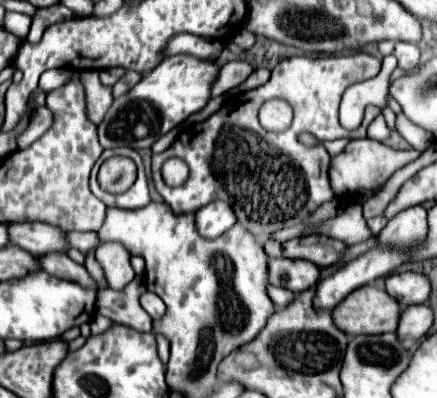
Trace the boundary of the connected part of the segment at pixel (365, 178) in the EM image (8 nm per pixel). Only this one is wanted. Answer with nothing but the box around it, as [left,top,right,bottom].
[329,138,419,196]

